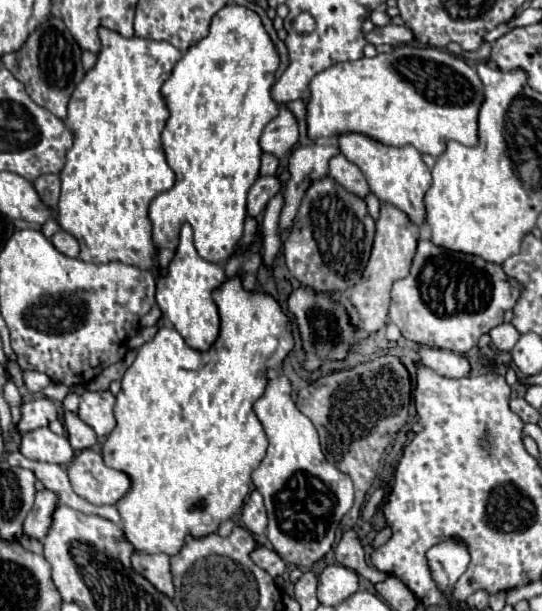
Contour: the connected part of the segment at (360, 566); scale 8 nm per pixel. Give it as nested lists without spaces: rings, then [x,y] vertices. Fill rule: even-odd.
[[[347,530],[347,532],[343,534],[341,542],[339,542],[337,548],[335,548],[335,556],[337,556],[337,560],[339,560],[343,566],[355,570],[357,574],[361,574],[363,578],[371,580],[373,584],[387,578],[387,574],[381,574],[379,570],[373,570],[371,566],[367,566],[365,556],[363,556],[363,546],[359,544],[359,540],[357,540],[357,536],[355,536],[353,530]]]

